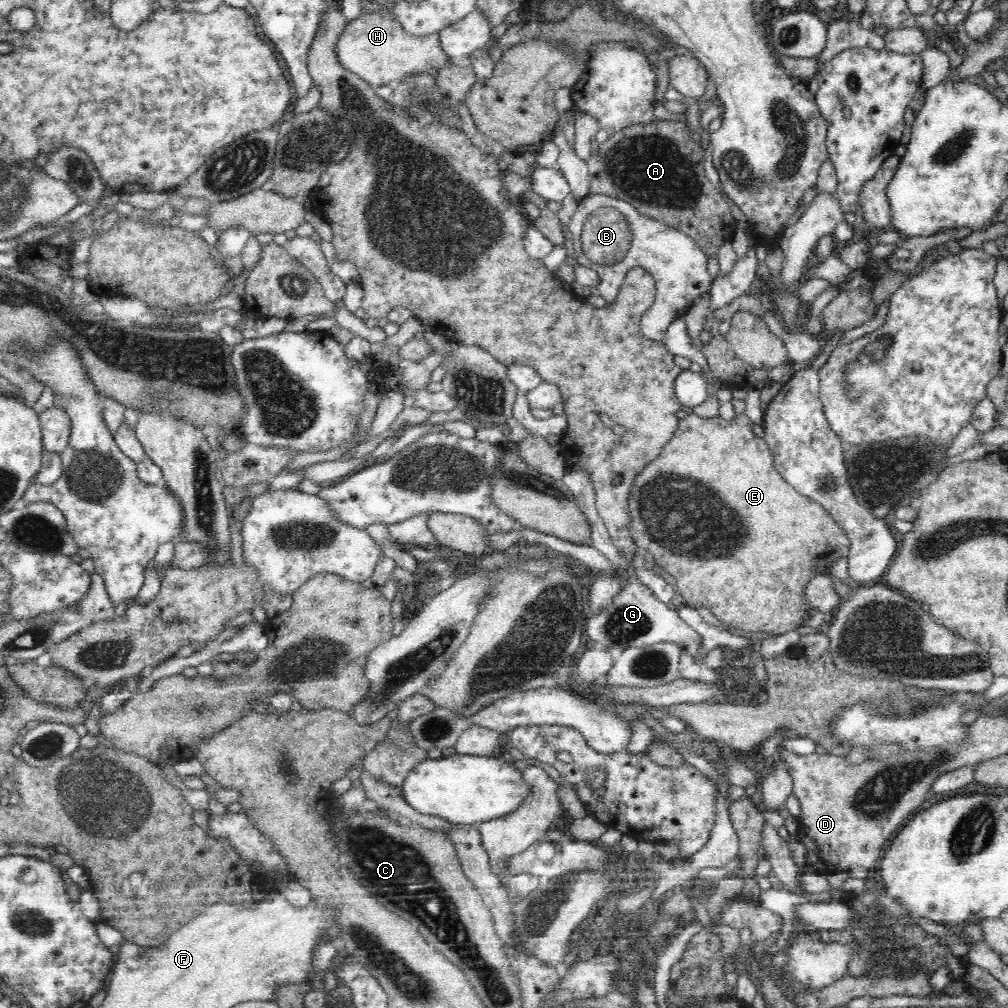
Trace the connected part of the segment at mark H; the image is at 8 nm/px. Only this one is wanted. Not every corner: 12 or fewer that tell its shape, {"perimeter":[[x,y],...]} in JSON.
{"perimeter":[[379,11],[348,21],[334,49],[373,87],[438,69],[438,33]]}

